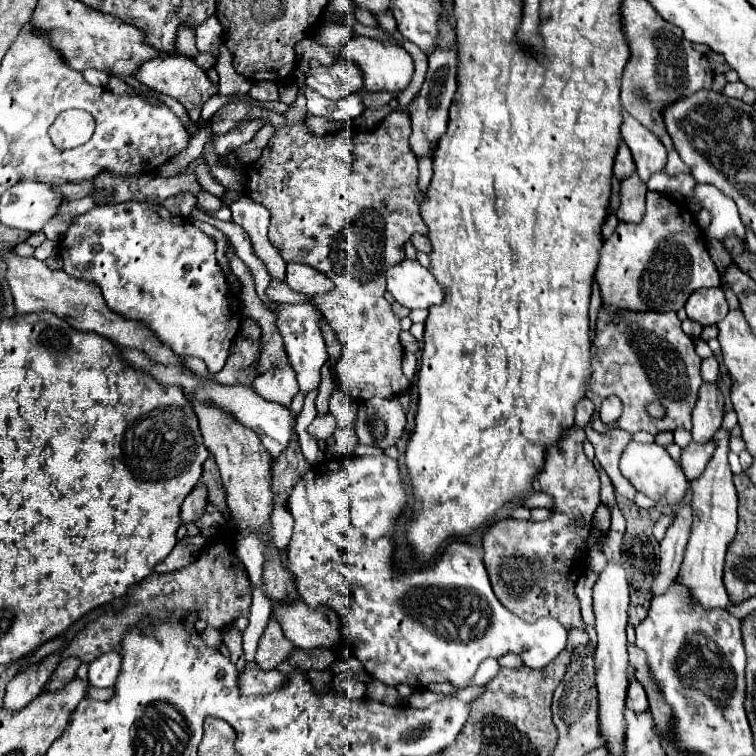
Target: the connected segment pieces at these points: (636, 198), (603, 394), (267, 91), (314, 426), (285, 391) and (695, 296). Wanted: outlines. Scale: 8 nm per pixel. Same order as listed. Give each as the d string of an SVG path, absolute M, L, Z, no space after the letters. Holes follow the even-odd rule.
M632 173L630 177L622 179L622 187L620 187L620 197L622 197L622 205L618 209L618 219L620 221L628 221L628 223L636 223L642 221L644 217L644 199L646 199L646 185L640 181L638 173Z
M600 307L596 321L596 339L592 343L592 381L588 389L588 399L596 405L592 427L598 433L610 429L598 417L602 399L616 395L624 403L622 417L612 423L616 429L624 431L650 431L652 435L660 431L674 431L678 427L692 429L690 413L696 405L700 379L700 357L694 351L694 341L682 331L682 323L674 311L620 311L610 315L606 307ZM644 403L662 403L666 415L654 419L648 415Z
M256 81L250 89L250 97L258 101L276 101L278 99L278 89L274 81Z
M326 413L322 417L316 417L310 427L308 427L308 433L314 437L314 439L328 439L334 435L336 431L336 417L332 413Z
M292 366L272 367L254 379L254 391L266 401L290 405L292 397L298 393L296 373Z
M720 287L698 289L698 293L692 293L686 301L686 313L688 319L704 323L704 327L718 323L728 313L724 291Z

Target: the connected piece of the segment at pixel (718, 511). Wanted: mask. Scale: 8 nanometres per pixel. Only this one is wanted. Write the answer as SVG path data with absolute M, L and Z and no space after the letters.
M718 429L718 433L714 435L716 453L710 459L710 463L706 465L706 471L702 473L702 477L698 477L692 483L692 489L694 489L694 495L692 495L694 525L692 525L692 531L690 531L690 541L688 541L688 547L686 547L682 569L680 569L680 581L686 583L690 593L706 609L712 609L712 607L726 609L728 603L730 603L726 587L722 583L722 571L724 571L726 547L736 535L738 497L736 497L734 481L732 481L732 471L730 471L728 459L726 459L728 437L730 437L730 433L726 433L726 429Z

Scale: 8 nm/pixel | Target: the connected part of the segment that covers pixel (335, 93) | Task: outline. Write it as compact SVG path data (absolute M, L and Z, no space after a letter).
M342 57L328 67L318 65L310 69L306 75L306 87L318 91L326 99L342 99L364 87L364 75L358 65Z

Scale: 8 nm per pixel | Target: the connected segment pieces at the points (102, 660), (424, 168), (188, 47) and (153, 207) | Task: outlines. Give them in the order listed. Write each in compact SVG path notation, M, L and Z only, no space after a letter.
M106 653L90 663L88 683L92 687L112 687L120 673L122 657L118 653Z
M418 157L418 163L420 163L420 187L424 191L430 185L430 179L432 179L432 159Z
M182 23L178 27L178 33L176 33L176 41L174 41L174 51L178 55L184 55L184 57L196 57L198 55L198 49L196 49L196 33L190 25Z
M126 201L118 205L98 205L78 215L60 241L64 271L78 279L98 283L108 307L130 319L140 319L182 357L200 357L208 371L216 375L226 359L232 339L240 329L240 301L230 291L216 259L216 243L196 229L188 219L170 215L162 205L150 201Z

